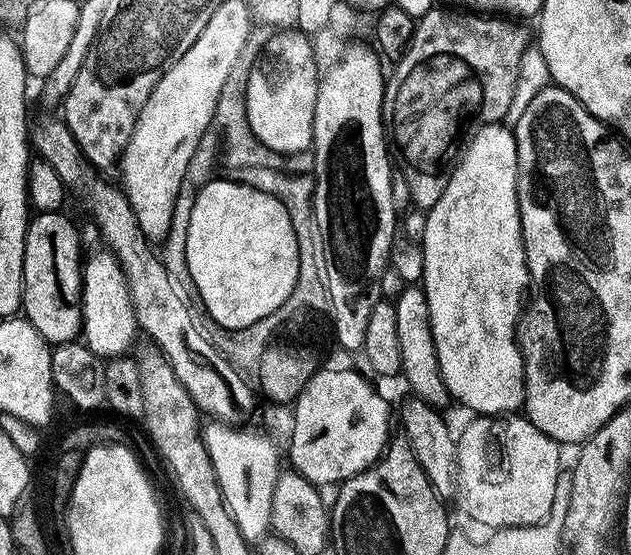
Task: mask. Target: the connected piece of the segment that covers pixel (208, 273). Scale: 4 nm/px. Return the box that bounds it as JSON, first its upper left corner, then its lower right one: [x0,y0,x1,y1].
[186,178,299,332]

